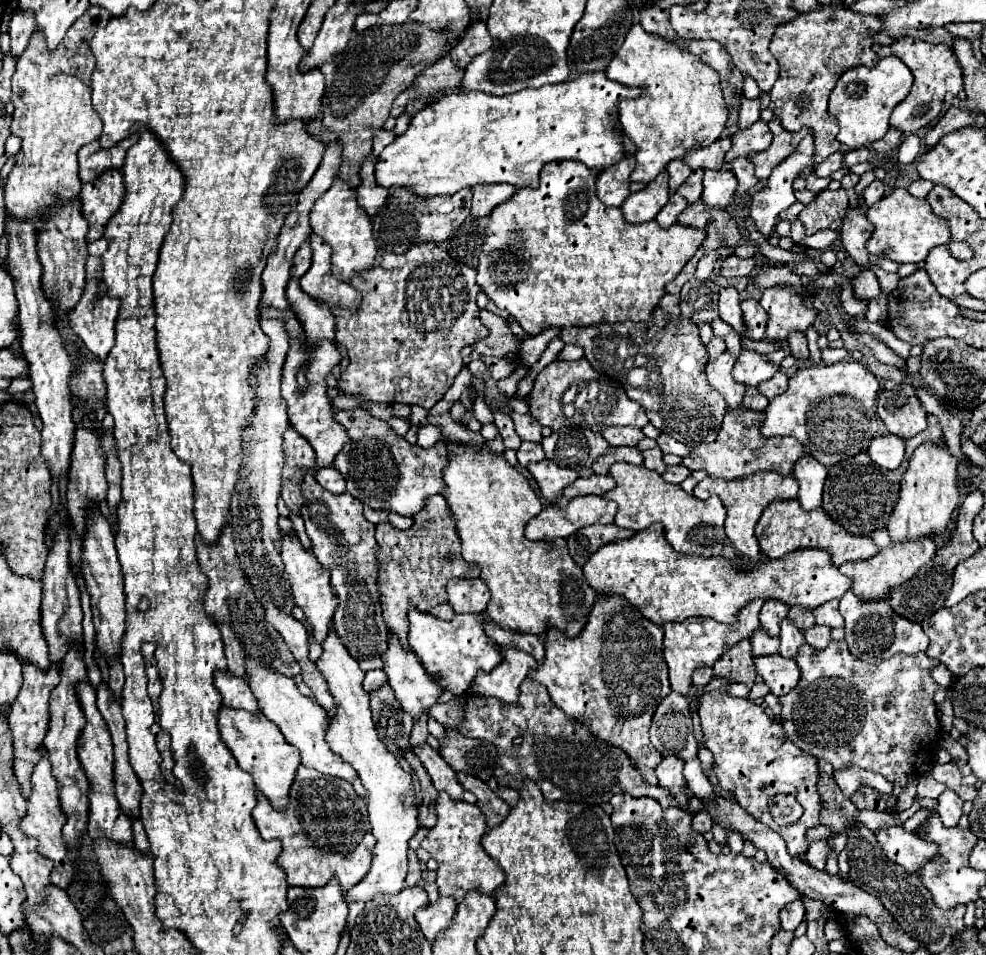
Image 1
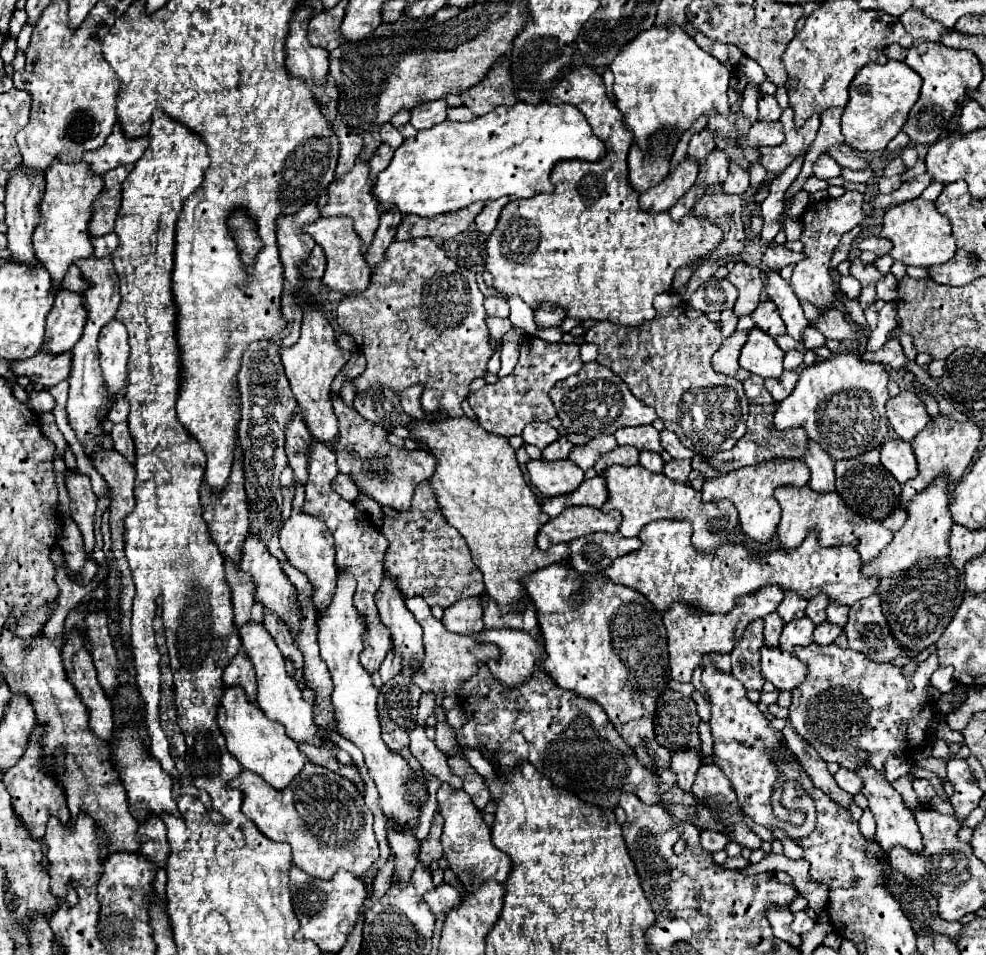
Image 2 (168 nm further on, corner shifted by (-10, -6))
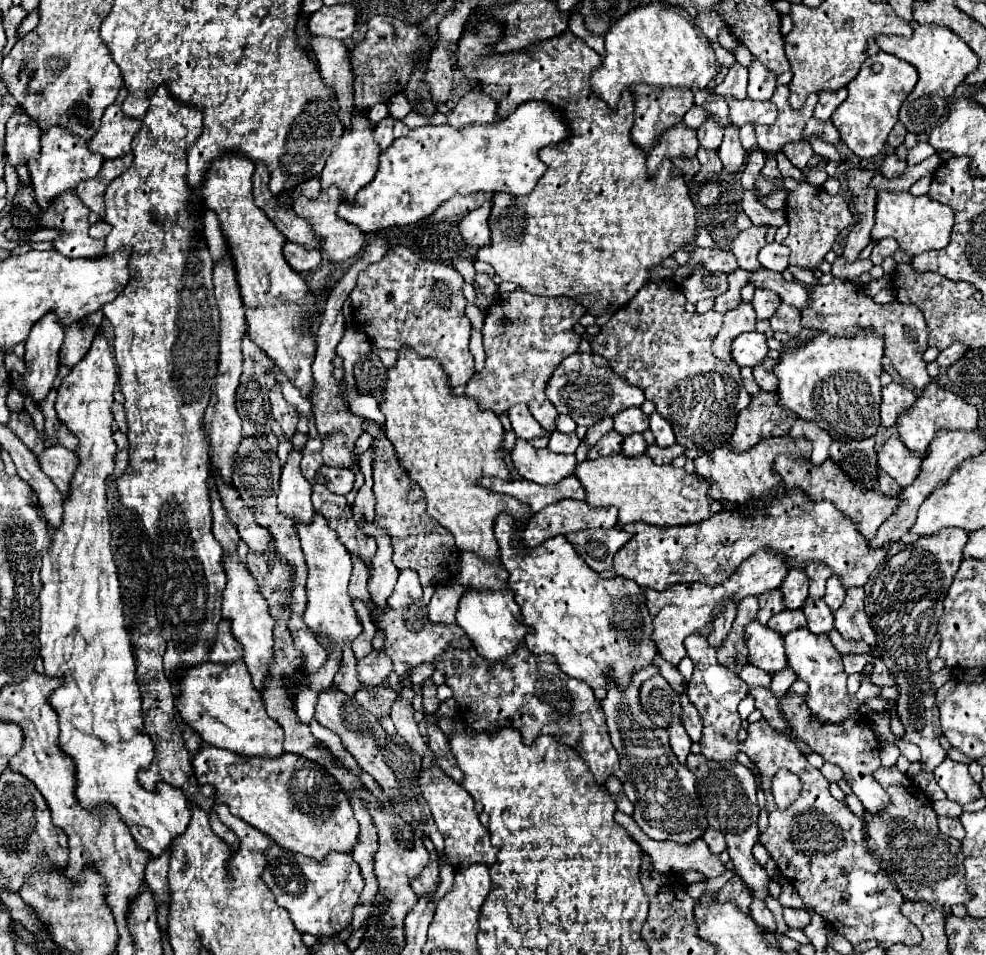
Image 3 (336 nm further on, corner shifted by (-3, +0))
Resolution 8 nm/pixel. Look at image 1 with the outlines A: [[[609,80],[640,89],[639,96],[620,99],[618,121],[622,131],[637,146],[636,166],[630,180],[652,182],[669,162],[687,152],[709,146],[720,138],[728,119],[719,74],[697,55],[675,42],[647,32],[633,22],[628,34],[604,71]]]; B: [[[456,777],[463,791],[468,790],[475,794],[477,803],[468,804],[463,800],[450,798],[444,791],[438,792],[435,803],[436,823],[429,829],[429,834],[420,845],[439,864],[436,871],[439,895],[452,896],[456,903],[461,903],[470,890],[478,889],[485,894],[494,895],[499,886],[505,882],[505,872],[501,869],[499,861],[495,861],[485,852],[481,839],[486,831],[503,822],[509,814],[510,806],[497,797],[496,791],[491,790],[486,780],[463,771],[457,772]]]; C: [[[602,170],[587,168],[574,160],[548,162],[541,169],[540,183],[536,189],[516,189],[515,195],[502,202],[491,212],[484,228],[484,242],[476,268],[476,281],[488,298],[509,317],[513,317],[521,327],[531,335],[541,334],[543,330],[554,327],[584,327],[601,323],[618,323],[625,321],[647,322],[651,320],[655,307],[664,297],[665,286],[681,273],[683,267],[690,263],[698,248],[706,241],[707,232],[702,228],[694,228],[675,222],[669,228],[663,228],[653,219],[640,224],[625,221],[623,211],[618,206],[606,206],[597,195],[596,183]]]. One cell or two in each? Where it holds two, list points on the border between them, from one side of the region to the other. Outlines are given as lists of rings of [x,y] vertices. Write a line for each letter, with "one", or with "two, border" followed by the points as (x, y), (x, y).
A: one
B: two, border (476, 803), (485, 818), (487, 830)
C: one

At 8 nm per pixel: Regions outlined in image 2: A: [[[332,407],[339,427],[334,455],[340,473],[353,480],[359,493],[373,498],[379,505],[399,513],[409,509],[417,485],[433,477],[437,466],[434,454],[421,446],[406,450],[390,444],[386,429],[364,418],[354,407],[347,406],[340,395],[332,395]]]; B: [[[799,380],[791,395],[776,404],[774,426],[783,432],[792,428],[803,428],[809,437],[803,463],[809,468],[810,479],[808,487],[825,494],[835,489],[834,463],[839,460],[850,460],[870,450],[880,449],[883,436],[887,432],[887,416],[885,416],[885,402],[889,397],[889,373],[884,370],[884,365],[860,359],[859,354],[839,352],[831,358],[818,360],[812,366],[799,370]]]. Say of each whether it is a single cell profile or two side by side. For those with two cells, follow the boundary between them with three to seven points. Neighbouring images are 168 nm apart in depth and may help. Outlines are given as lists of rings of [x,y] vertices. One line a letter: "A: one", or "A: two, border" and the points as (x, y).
A: one
B: two, border (810, 440), (816, 441), (834, 462)

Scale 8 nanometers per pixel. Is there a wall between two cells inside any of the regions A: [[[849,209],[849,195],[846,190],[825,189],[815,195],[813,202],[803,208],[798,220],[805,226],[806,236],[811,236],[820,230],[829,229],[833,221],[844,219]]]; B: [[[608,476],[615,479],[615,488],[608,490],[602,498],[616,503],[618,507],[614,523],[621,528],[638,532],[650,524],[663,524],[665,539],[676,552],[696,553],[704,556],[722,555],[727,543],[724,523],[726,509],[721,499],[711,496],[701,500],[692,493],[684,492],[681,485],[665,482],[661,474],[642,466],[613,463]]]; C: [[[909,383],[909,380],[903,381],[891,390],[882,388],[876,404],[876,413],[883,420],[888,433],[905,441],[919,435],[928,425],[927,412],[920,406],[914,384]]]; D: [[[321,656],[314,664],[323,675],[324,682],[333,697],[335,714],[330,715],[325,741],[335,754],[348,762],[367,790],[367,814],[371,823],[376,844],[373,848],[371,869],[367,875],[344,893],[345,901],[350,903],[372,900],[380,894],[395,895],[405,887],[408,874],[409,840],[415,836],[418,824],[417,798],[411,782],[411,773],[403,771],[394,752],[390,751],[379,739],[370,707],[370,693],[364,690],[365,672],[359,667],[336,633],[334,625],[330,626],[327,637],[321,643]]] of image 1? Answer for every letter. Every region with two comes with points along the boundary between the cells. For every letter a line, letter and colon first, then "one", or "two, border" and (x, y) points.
A: one
B: one
C: one
D: one

